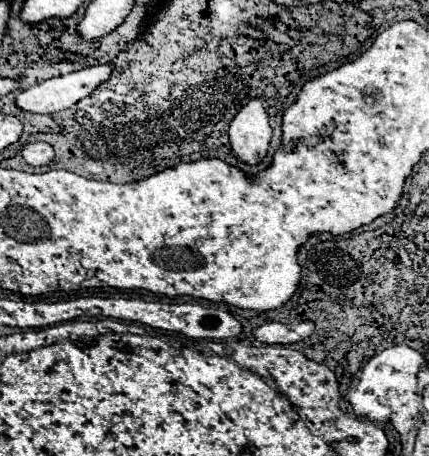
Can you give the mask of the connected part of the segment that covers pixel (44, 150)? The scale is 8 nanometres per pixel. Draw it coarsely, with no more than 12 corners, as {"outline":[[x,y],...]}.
{"outline":[[45,142],[27,144],[23,160],[29,166],[53,162],[53,148]]}

